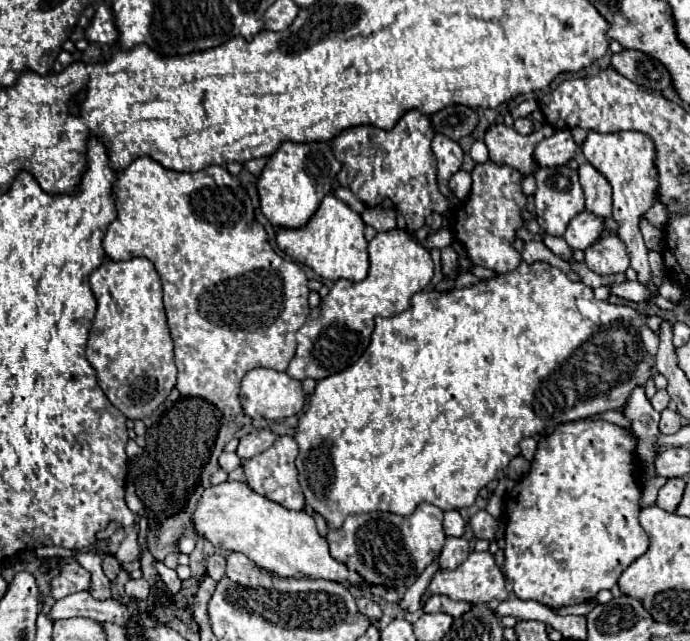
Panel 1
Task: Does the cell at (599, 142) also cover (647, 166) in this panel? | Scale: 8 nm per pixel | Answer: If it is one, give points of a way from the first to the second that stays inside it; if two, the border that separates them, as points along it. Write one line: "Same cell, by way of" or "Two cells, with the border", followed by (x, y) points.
Same cell, by way of (630, 147)

